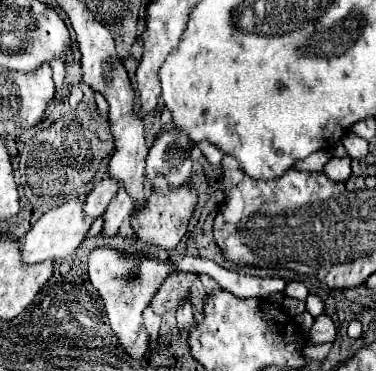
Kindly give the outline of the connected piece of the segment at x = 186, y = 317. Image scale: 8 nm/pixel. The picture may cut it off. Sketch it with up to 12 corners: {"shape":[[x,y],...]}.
{"shape":[[190,296],[180,302],[176,312],[178,328],[194,328]]}

